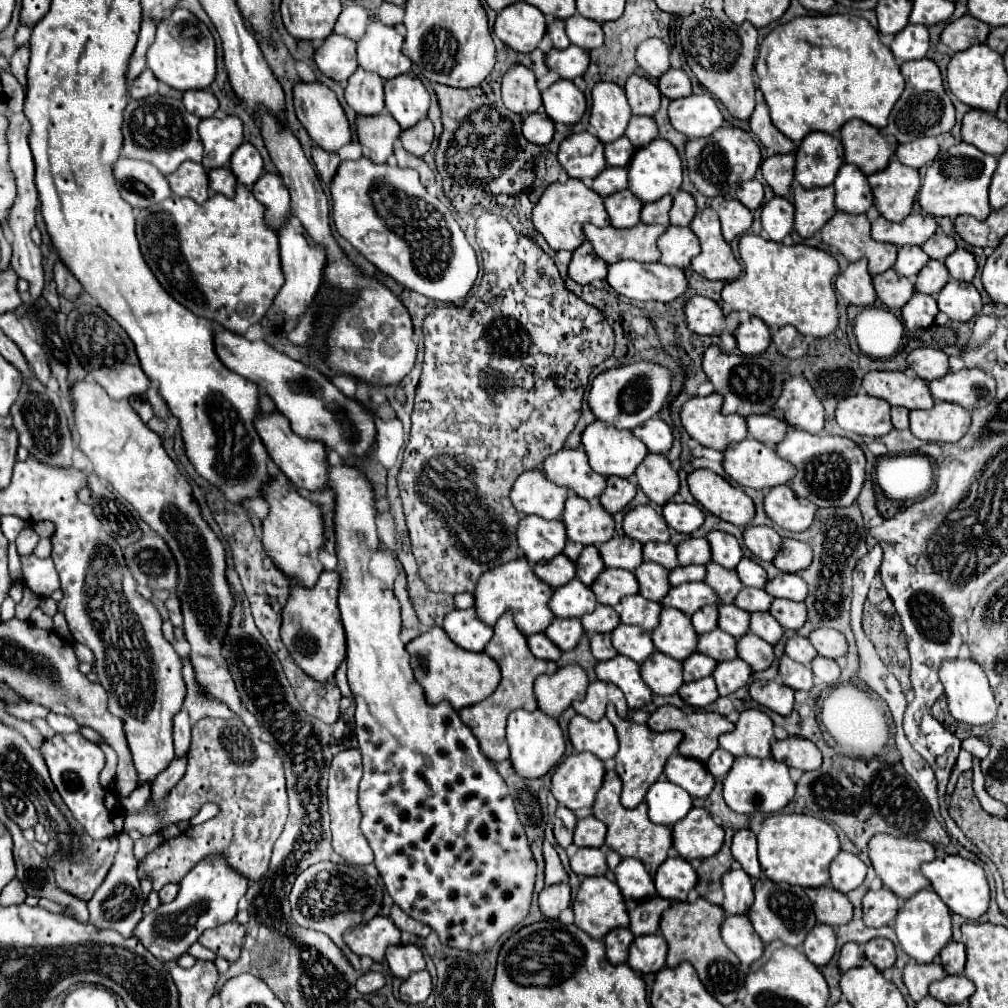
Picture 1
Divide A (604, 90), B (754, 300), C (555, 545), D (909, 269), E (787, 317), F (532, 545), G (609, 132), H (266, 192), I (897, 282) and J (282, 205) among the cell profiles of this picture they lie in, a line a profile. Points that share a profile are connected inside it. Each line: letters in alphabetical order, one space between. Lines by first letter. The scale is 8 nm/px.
A G
B E
C F
D
H J
I

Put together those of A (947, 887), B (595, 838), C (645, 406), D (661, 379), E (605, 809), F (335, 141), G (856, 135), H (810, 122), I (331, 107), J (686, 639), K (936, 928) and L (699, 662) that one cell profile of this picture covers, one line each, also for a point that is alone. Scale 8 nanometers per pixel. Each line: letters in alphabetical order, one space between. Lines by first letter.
A
B
C D
E
F I
G
H
J
K
L

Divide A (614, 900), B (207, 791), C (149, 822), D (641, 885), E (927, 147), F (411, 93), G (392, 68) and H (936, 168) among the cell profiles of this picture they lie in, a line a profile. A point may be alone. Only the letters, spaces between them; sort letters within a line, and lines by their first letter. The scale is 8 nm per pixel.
A
B C
D
E
F
G
H

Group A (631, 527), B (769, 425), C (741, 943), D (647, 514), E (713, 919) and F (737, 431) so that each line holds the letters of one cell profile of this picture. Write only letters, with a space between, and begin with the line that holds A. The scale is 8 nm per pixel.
A D
B
C
E
F

